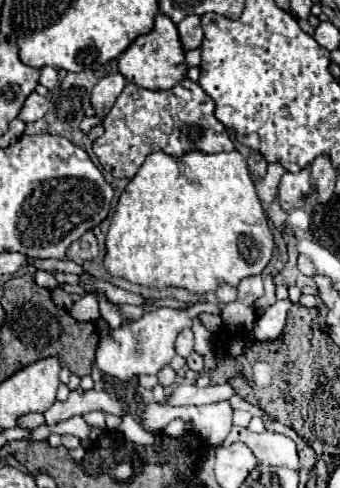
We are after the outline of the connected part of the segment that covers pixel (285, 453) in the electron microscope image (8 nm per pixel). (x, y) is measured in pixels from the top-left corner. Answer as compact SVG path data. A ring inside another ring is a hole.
M233 426L221 446L229 446L233 442L243 442L245 446L249 446L261 464L289 466L289 468L299 470L295 442L283 434L277 434L277 432L255 434L255 432L249 432L247 428Z

